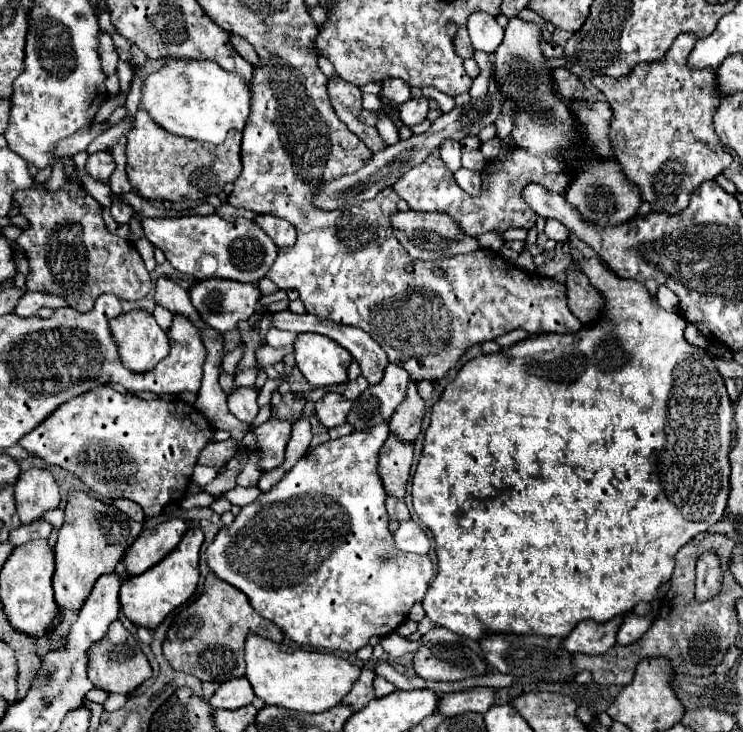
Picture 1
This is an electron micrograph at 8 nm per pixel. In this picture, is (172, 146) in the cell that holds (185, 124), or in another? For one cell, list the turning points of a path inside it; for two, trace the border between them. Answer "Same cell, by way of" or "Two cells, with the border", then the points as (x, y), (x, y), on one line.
Two cells, with the border (141, 108), (150, 115), (151, 120), (154, 120), (155, 124), (158, 124), (168, 133), (207, 142), (207, 144), (221, 145), (231, 130), (243, 131)

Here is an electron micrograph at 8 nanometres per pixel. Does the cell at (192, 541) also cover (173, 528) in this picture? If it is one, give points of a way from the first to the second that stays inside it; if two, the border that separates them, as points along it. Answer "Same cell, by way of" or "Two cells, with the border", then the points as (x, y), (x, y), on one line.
Two cells, with the border (125, 577), (141, 575), (148, 571), (150, 567), (163, 561), (164, 557), (178, 546), (180, 539), (182, 539), (192, 525)

